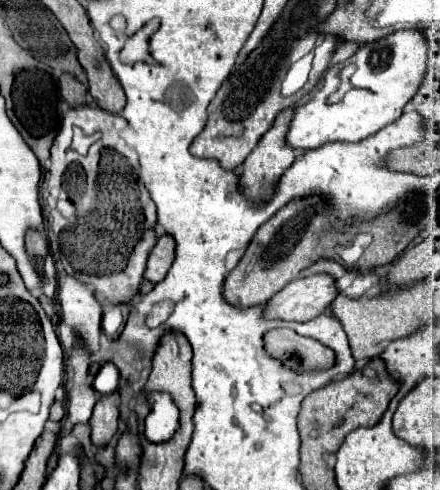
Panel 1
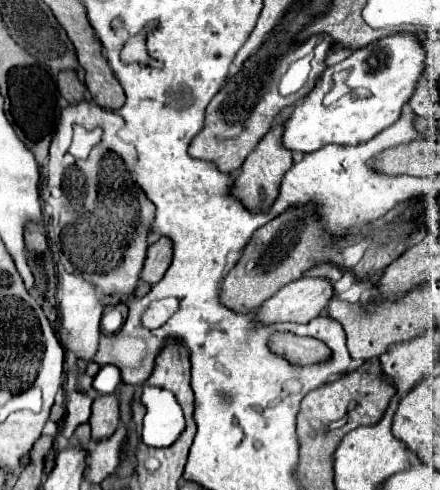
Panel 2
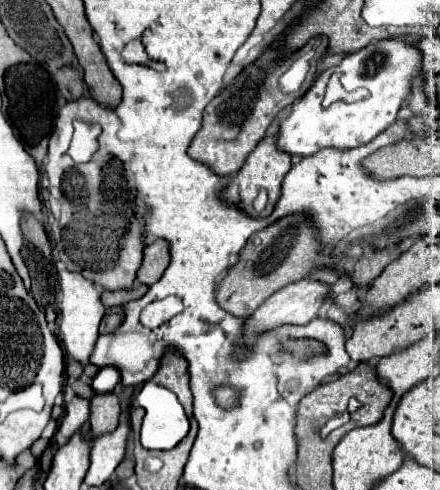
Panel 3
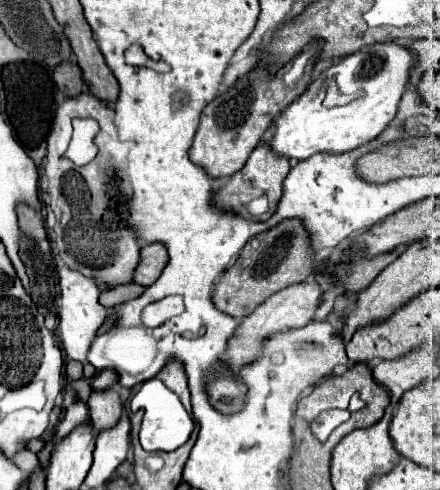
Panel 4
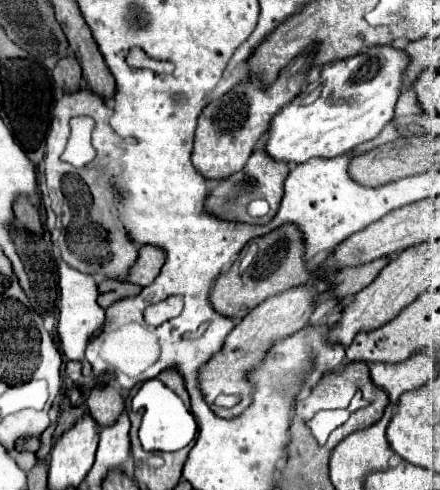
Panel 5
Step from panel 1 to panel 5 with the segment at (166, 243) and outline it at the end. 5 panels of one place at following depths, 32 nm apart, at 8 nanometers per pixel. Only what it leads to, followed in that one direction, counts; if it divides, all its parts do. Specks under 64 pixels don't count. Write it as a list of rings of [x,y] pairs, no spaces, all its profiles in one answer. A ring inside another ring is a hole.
[[[140,246],[136,266],[130,270],[128,282],[134,282],[138,286],[148,286],[154,282],[154,278],[160,274],[166,260],[166,252],[158,246]]]

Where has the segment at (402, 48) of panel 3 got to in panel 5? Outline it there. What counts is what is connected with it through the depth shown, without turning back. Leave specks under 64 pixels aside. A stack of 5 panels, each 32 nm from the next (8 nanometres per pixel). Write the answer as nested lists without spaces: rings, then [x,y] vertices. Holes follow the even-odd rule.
[[[370,46],[364,48],[360,54],[338,60],[330,66],[326,66],[320,74],[320,78],[312,84],[308,84],[288,106],[284,106],[270,124],[270,138],[266,142],[266,152],[284,162],[306,162],[314,156],[332,158],[338,154],[346,154],[354,150],[358,144],[364,144],[380,134],[380,130],[394,120],[394,108],[402,90],[404,82],[404,70],[408,68],[410,56],[404,50],[398,50],[394,46]],[[334,94],[334,98],[348,98],[346,104],[334,106],[328,104],[328,96]]]

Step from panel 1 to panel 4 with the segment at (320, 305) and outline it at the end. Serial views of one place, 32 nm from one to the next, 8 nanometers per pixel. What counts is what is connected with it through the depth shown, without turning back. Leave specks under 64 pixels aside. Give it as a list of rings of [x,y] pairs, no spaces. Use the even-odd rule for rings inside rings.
[[[306,280],[306,282],[300,282],[300,284],[292,284],[276,294],[272,294],[266,302],[262,302],[248,318],[242,320],[242,324],[238,326],[234,338],[230,340],[228,344],[228,352],[224,354],[224,360],[226,364],[236,370],[240,368],[242,364],[248,364],[252,362],[258,352],[260,352],[260,344],[262,340],[266,340],[268,336],[272,336],[274,332],[280,332],[280,330],[288,330],[288,328],[300,328],[300,326],[306,326],[312,318],[314,318],[314,312],[318,310],[320,302],[322,302],[322,294],[324,290],[312,282],[312,280]]]

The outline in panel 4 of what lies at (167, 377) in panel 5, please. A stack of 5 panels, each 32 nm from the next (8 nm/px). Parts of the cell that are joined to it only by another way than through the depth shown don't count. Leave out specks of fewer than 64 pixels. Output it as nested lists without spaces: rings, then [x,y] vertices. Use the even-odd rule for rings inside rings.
[[[170,360],[160,372],[158,372],[158,380],[164,382],[164,386],[168,386],[172,392],[178,394],[180,402],[184,404],[184,408],[190,412],[192,404],[190,404],[190,390],[188,390],[188,378],[184,372],[184,364],[180,364],[178,360]]]

